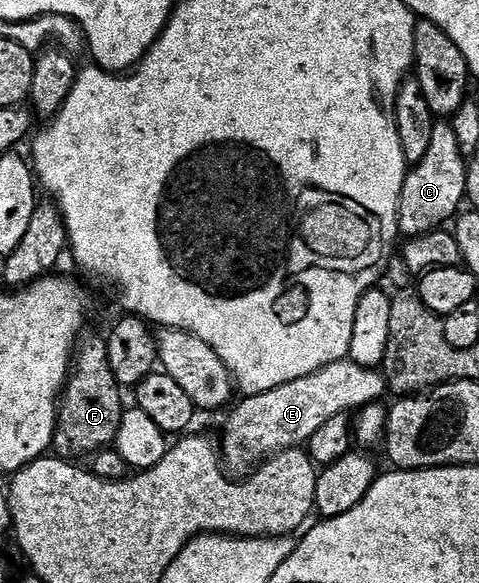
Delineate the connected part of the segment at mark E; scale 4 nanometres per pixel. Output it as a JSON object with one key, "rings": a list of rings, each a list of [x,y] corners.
{"rings":[[[350,361],[331,363],[328,367],[322,367],[319,371],[309,373],[297,381],[289,381],[277,389],[269,389],[260,395],[246,396],[243,404],[232,413],[223,427],[223,451],[221,447],[221,463],[232,476],[246,477],[256,470],[260,465],[267,462],[273,455],[280,455],[282,451],[299,449],[306,445],[329,421],[329,417],[347,415],[358,412],[371,403],[379,403],[383,394],[388,394],[387,381],[383,377],[382,370],[363,368],[359,364]]]}

